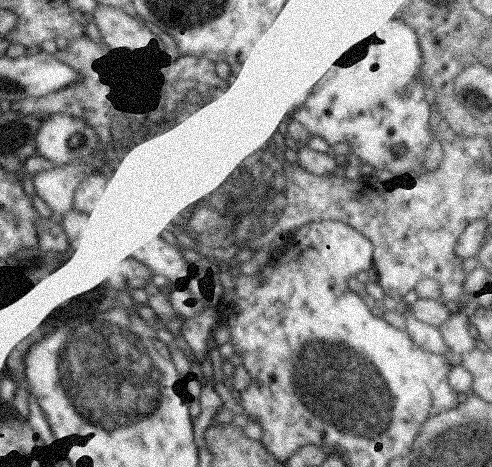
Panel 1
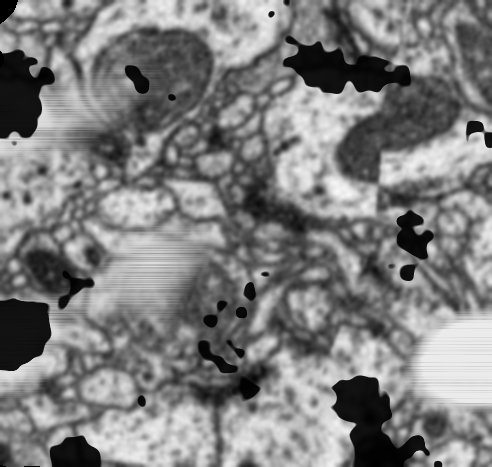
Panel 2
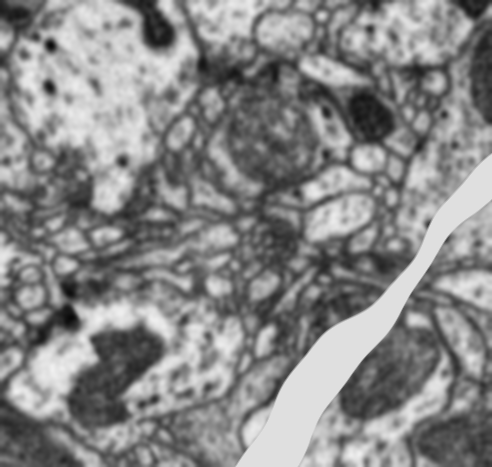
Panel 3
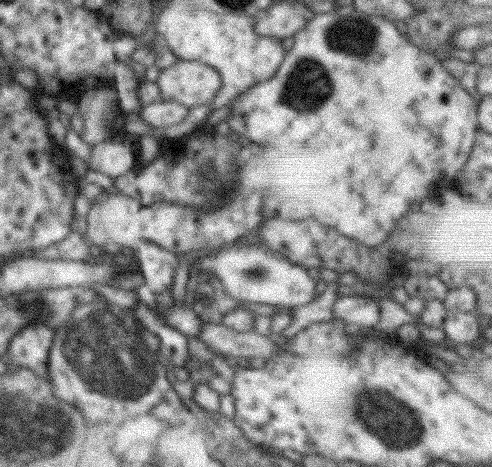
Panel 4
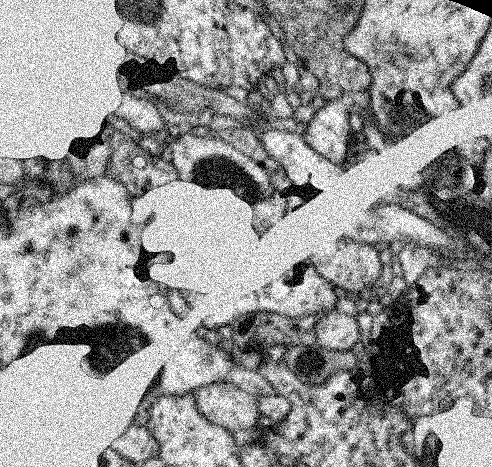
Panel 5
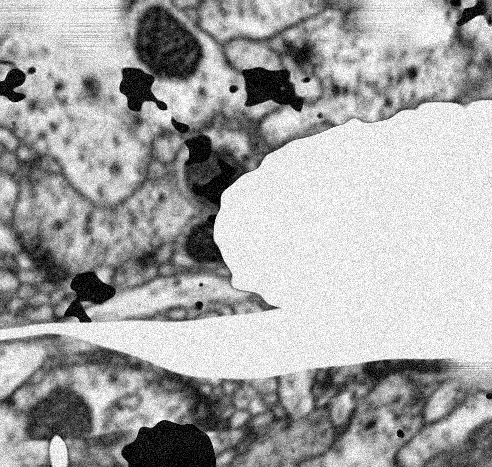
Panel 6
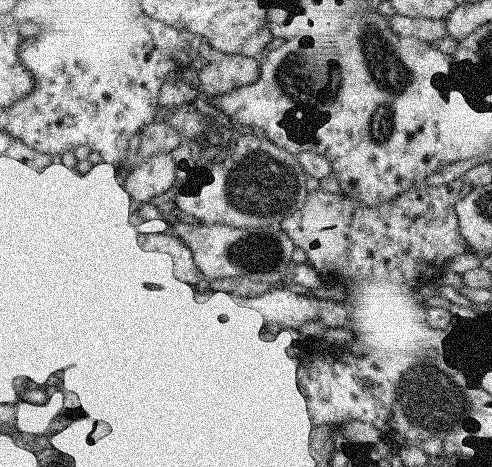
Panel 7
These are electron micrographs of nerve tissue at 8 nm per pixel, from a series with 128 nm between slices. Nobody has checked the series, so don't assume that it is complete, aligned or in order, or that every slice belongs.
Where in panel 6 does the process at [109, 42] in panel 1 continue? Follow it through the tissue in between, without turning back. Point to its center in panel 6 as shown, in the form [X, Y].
[257, 61]

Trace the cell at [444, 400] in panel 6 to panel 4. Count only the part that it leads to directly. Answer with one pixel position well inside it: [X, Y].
[31, 349]

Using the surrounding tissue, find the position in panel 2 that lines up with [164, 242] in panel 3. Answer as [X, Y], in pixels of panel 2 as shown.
[315, 250]

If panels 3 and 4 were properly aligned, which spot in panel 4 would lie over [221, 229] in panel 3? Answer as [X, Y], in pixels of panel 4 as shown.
[256, 268]

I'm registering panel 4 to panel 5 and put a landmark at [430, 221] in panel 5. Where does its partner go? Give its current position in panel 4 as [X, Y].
[71, 291]

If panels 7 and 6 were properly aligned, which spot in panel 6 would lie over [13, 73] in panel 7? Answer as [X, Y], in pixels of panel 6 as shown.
[457, 46]

